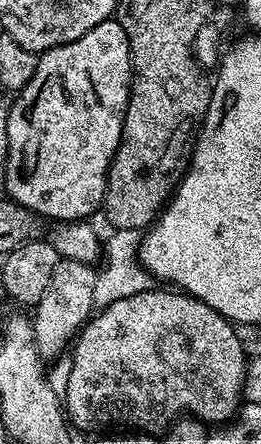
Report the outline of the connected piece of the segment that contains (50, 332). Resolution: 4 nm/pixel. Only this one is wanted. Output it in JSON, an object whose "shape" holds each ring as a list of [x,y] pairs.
{"shape":[[[62,259],[58,267],[54,267],[54,275],[50,275],[50,287],[46,287],[46,295],[42,295],[40,302],[34,306],[36,317],[31,318],[32,330],[36,336],[36,349],[41,358],[59,358],[63,354],[60,352],[63,351],[64,344],[66,349],[70,339],[75,338],[84,328],[84,322],[93,314],[96,305],[94,299],[96,275],[97,270],[92,265],[81,261]]]}

